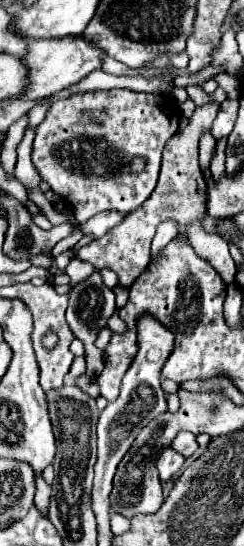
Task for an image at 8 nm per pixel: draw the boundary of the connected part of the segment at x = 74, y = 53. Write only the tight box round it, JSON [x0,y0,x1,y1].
[19,38,103,100]

